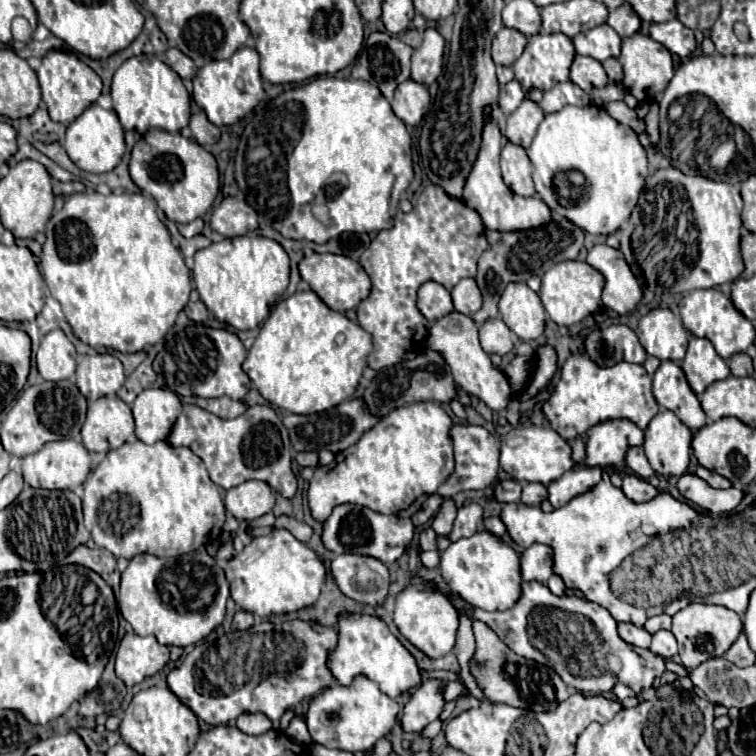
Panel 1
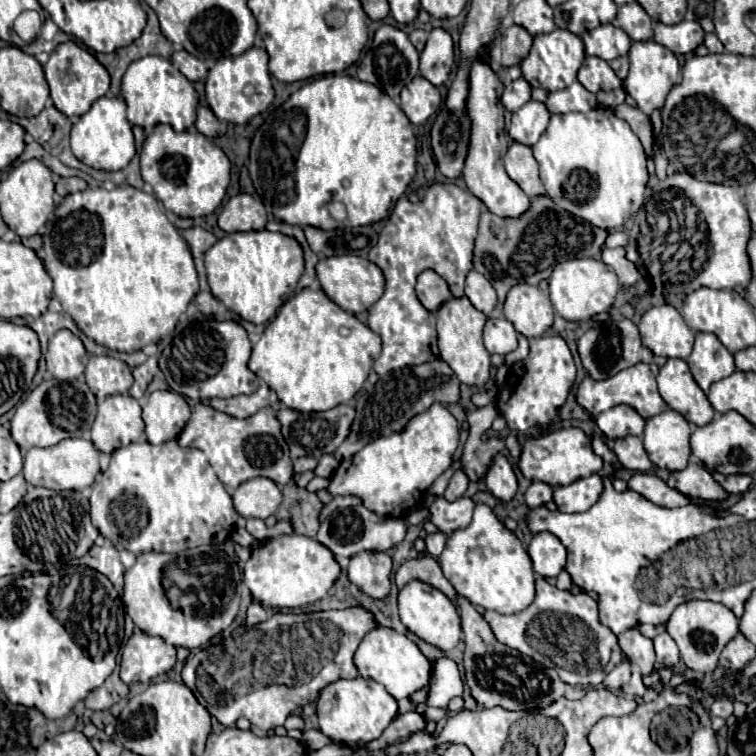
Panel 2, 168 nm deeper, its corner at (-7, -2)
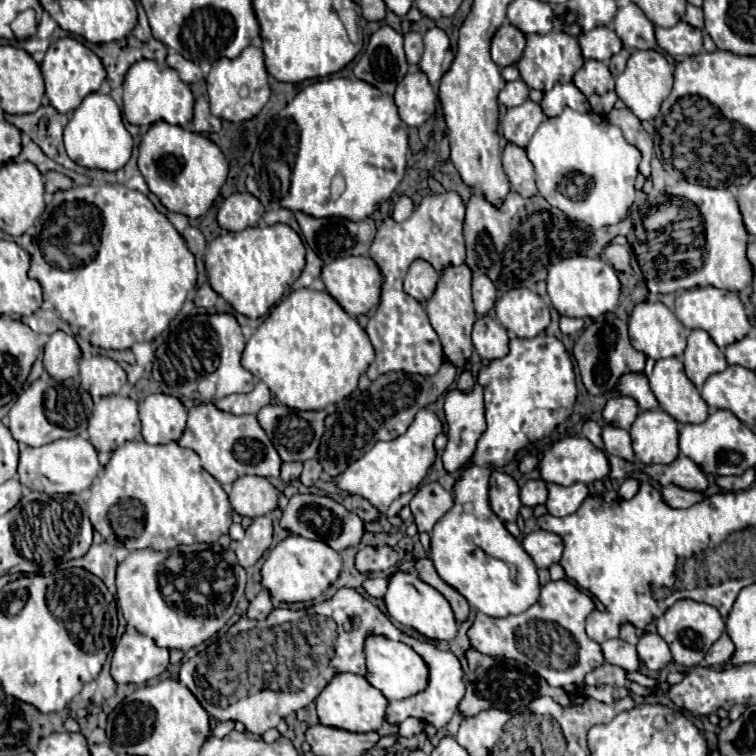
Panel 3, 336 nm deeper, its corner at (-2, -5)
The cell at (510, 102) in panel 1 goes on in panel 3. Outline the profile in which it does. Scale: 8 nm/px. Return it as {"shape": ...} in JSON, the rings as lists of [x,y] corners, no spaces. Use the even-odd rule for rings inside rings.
{"shape":[[[522,80],[506,82],[506,86],[504,86],[504,90],[500,92],[498,100],[500,100],[500,104],[504,104],[506,108],[514,108],[514,106],[520,106],[522,102],[528,100],[528,92],[530,92],[530,88],[528,88]]]}

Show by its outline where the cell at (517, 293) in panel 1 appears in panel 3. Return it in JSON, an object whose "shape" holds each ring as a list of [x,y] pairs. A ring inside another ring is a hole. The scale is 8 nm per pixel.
{"shape":[[[528,288],[508,290],[496,302],[496,316],[500,324],[518,338],[538,336],[550,324],[550,310],[546,302]]]}

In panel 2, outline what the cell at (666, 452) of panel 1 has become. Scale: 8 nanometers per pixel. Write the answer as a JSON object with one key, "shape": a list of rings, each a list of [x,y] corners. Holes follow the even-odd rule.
{"shape":[[[673,409],[647,419],[643,431],[643,445],[649,459],[669,471],[679,471],[687,467],[691,447],[689,447],[689,423],[683,415]]]}

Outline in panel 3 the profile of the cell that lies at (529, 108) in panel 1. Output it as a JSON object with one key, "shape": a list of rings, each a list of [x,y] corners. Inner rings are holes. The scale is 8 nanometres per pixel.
{"shape":[[[526,100],[524,104],[510,108],[506,112],[504,122],[502,122],[504,138],[524,148],[530,142],[530,138],[534,136],[534,132],[538,130],[542,120],[546,120],[546,116],[542,116],[542,108],[536,102]]]}

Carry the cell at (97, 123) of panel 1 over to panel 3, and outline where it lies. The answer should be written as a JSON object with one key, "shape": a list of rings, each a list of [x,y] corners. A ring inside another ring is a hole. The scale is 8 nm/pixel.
{"shape":[[[88,94],[84,102],[74,110],[68,126],[64,128],[64,146],[68,156],[84,166],[84,168],[98,168],[106,172],[120,170],[132,152],[132,136],[122,124],[122,112],[118,104],[104,94]]]}

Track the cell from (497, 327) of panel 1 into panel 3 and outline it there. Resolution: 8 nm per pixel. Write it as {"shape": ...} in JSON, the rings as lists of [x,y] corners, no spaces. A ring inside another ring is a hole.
{"shape":[[[490,316],[476,320],[472,342],[482,360],[498,360],[508,354],[508,332],[498,320]]]}

